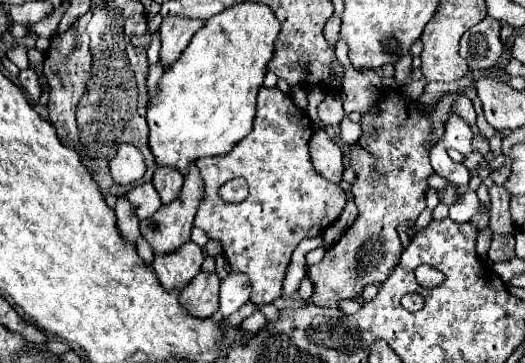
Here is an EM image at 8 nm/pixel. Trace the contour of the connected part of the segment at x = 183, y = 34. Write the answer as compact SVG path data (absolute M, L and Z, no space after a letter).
M165 17L159 29L161 39L161 65L167 71L171 63L179 59L179 55L189 45L193 33L203 25L201 19L181 19L181 17Z

